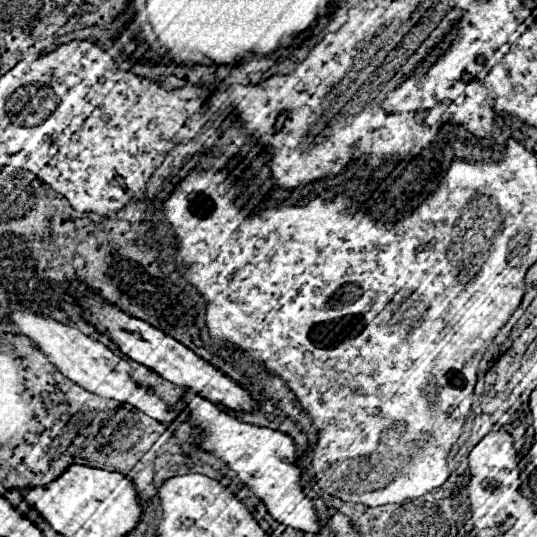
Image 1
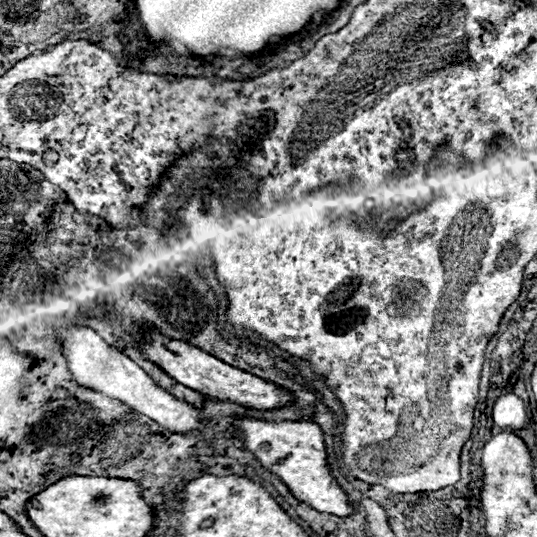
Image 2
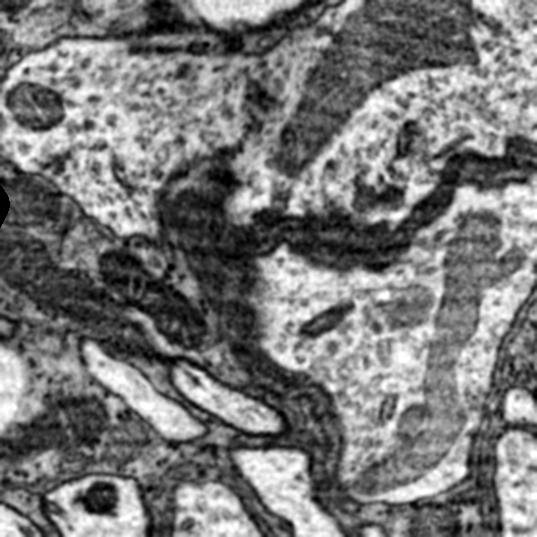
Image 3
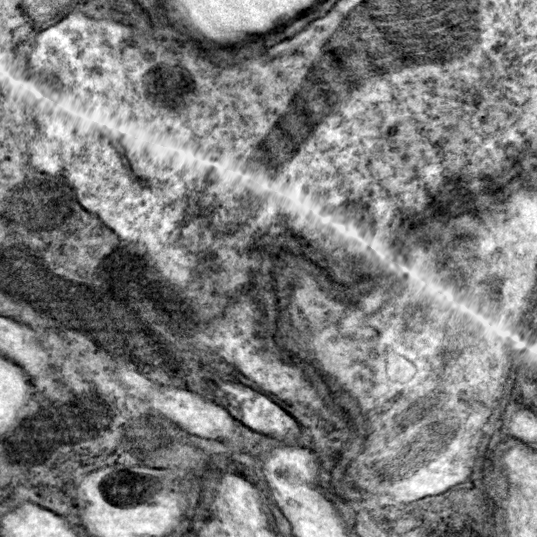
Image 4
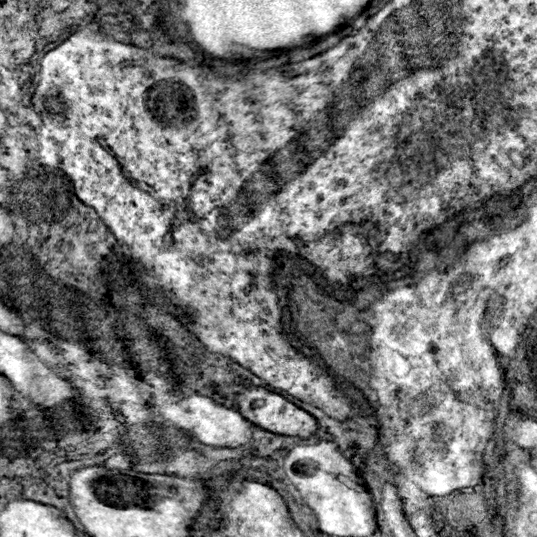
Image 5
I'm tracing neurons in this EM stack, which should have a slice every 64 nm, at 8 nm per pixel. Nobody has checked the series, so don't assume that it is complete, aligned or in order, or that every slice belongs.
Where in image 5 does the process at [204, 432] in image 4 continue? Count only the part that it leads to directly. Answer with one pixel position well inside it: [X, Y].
[222, 427]

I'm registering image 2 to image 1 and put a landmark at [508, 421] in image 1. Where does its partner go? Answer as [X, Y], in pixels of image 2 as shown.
[510, 416]

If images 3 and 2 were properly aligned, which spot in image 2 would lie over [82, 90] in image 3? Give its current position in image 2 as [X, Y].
[83, 88]

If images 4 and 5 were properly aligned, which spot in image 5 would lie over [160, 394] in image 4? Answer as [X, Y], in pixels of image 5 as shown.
[164, 400]

